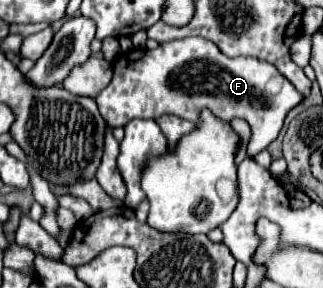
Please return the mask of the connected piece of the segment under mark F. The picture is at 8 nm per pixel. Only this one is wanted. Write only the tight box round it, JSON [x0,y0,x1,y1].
[96,38,304,156]

